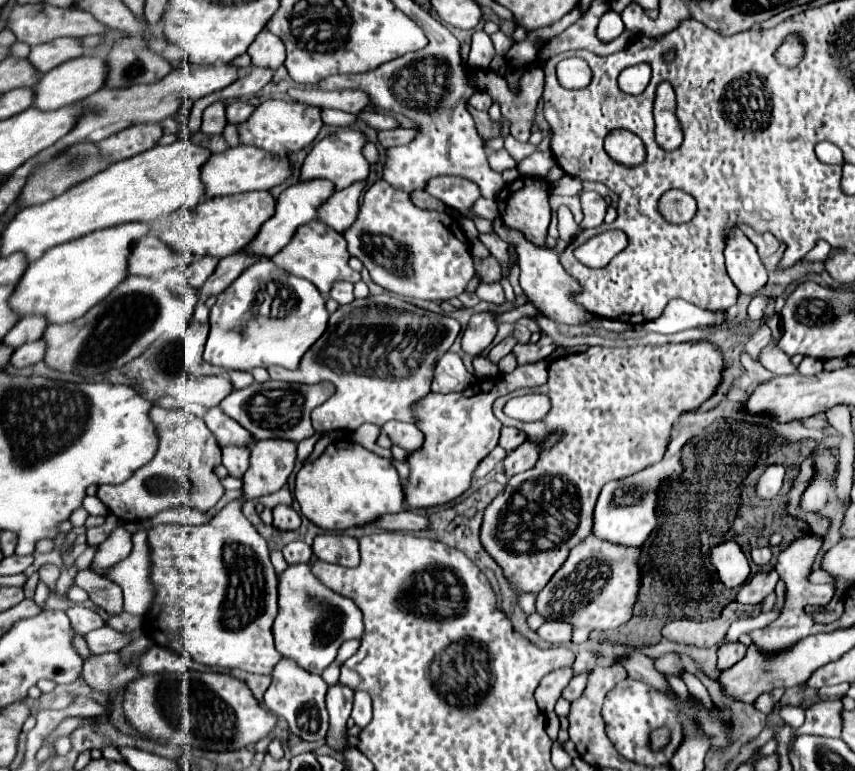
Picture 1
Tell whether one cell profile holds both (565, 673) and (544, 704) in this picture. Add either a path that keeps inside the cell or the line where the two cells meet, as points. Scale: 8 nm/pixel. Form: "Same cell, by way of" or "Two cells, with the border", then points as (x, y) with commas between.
Same cell, by way of (555, 689)

